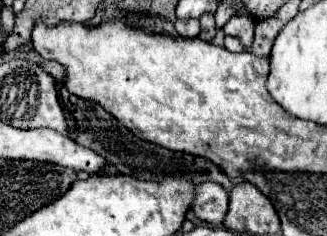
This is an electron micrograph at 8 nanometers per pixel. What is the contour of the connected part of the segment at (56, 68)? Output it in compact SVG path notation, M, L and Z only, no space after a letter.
M45 60L45 62L41 62L41 64L45 66L45 70L51 72L51 76L53 76L55 80L59 80L61 86L65 86L65 68L63 68L61 64L57 64L57 62L49 62L49 60Z

